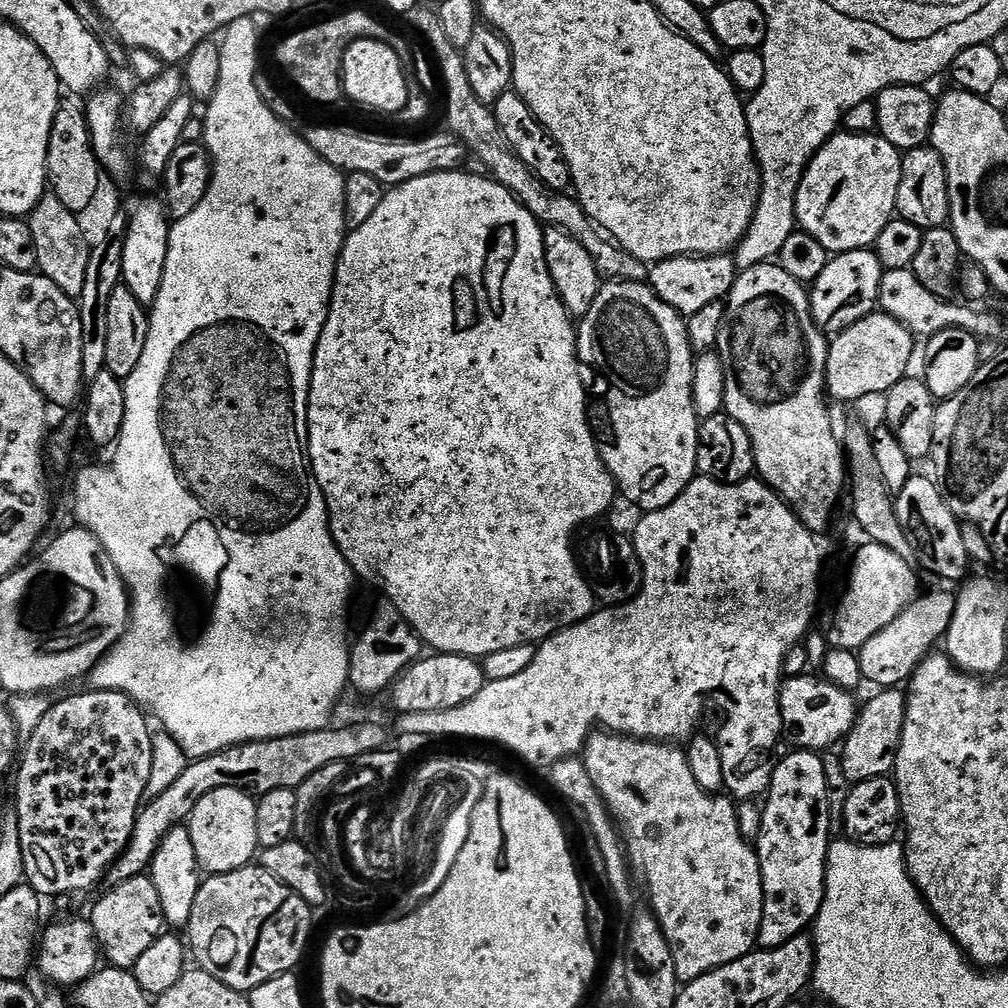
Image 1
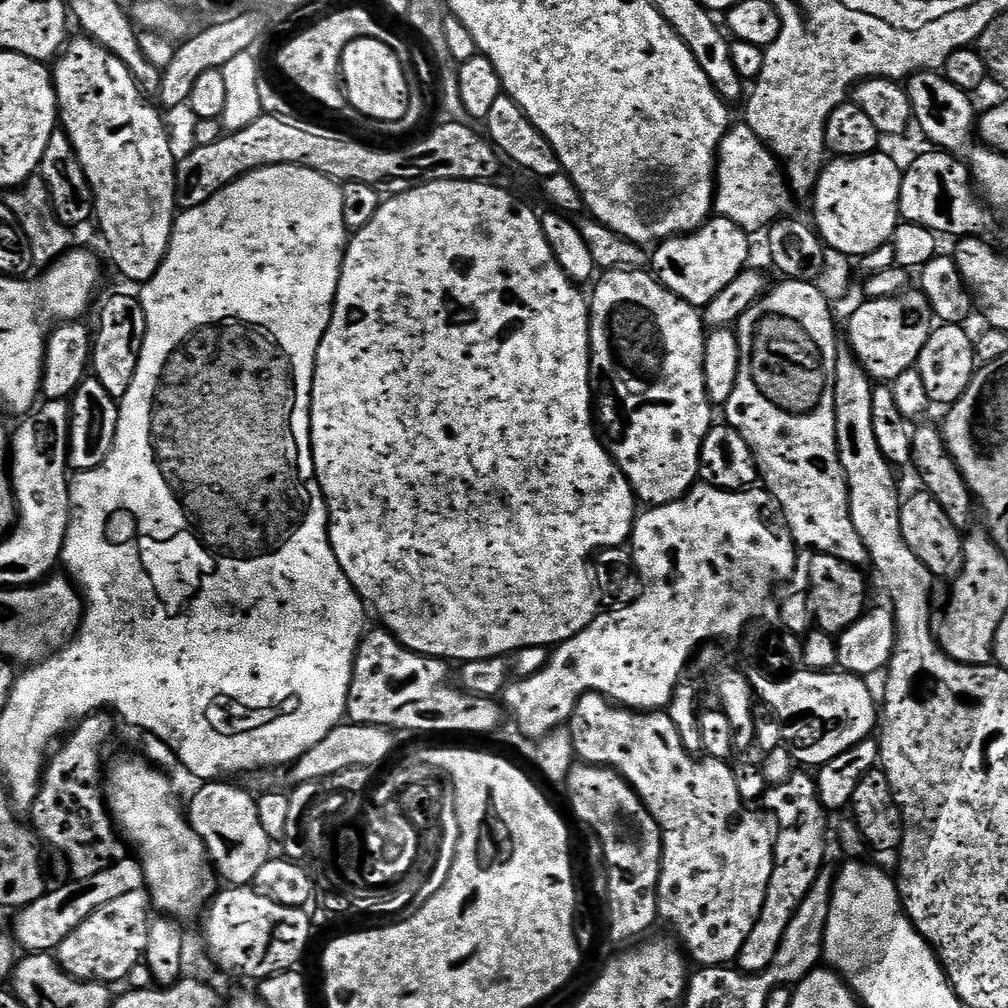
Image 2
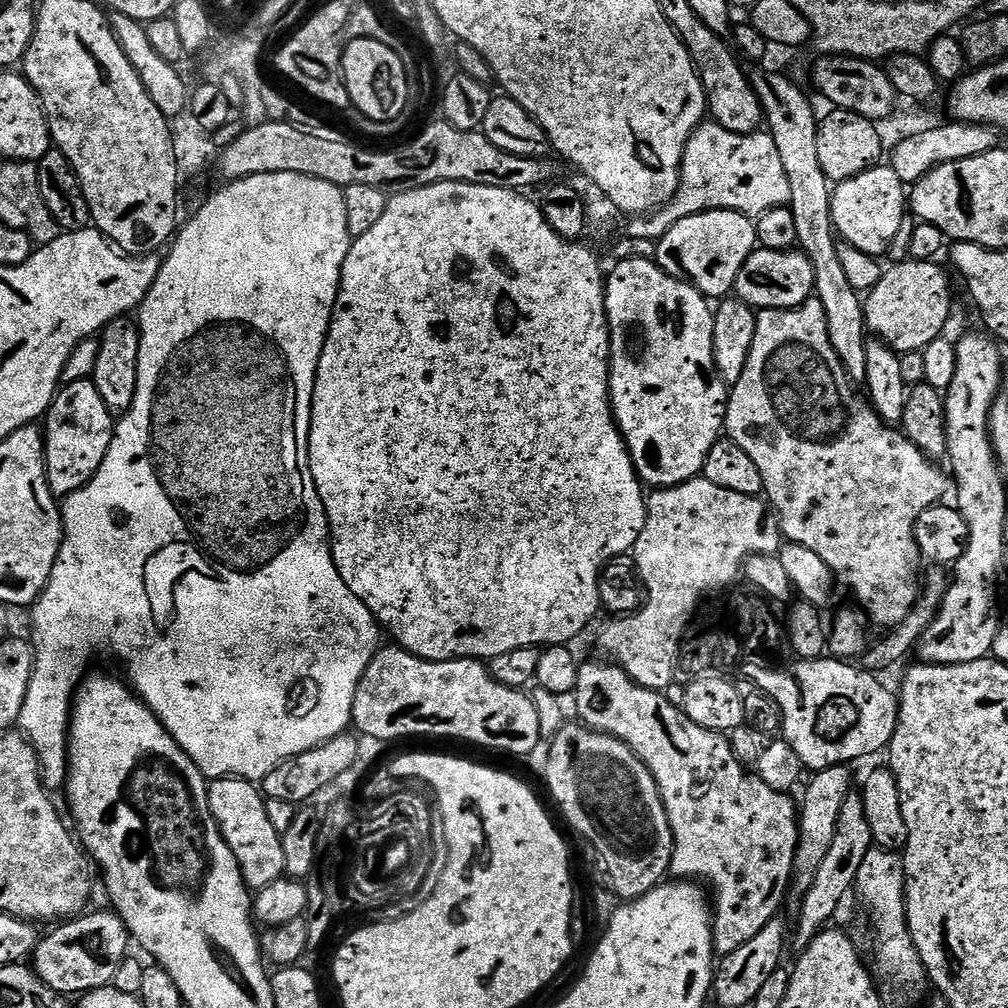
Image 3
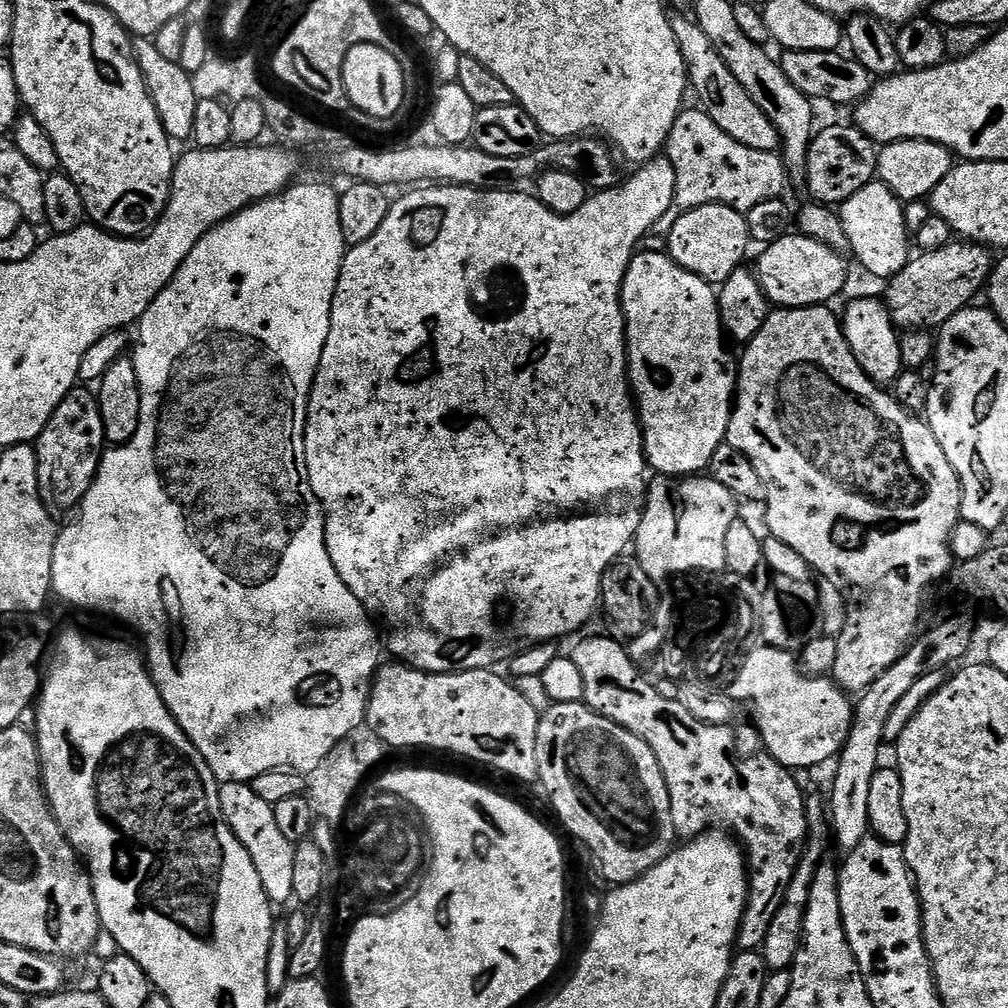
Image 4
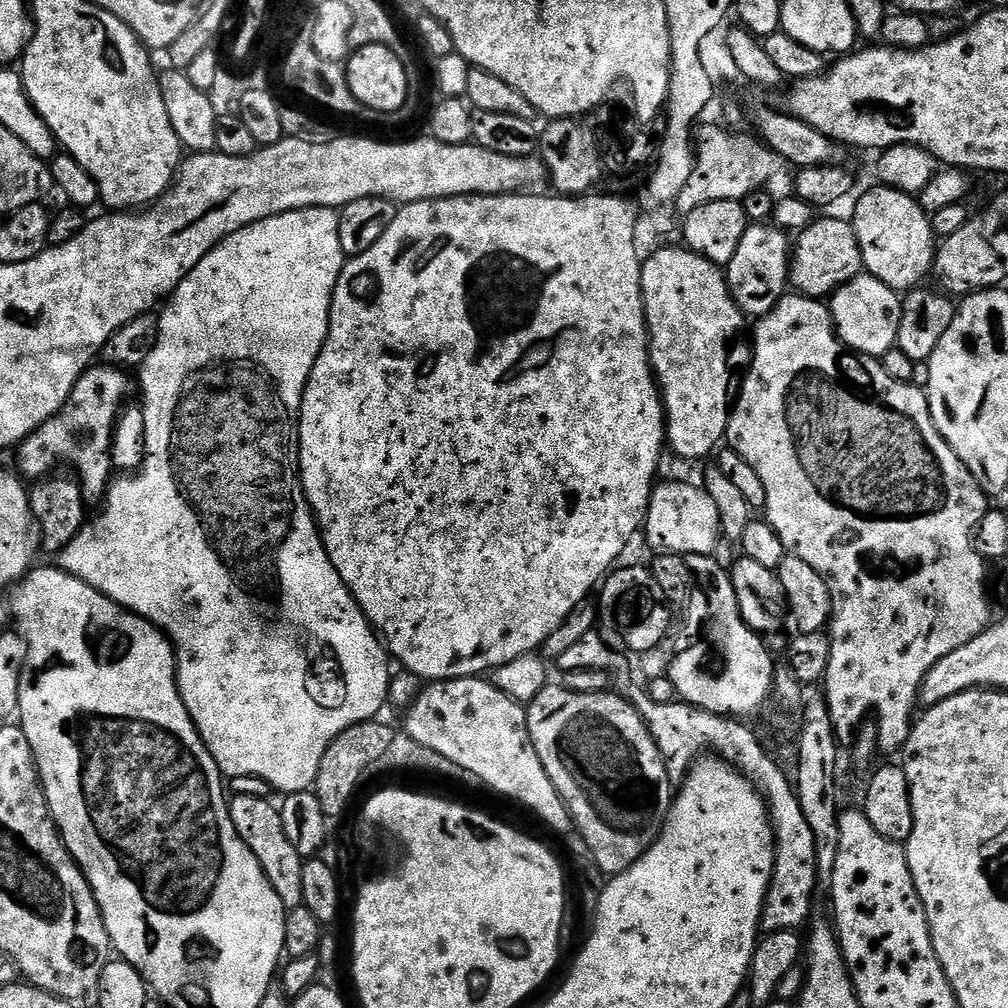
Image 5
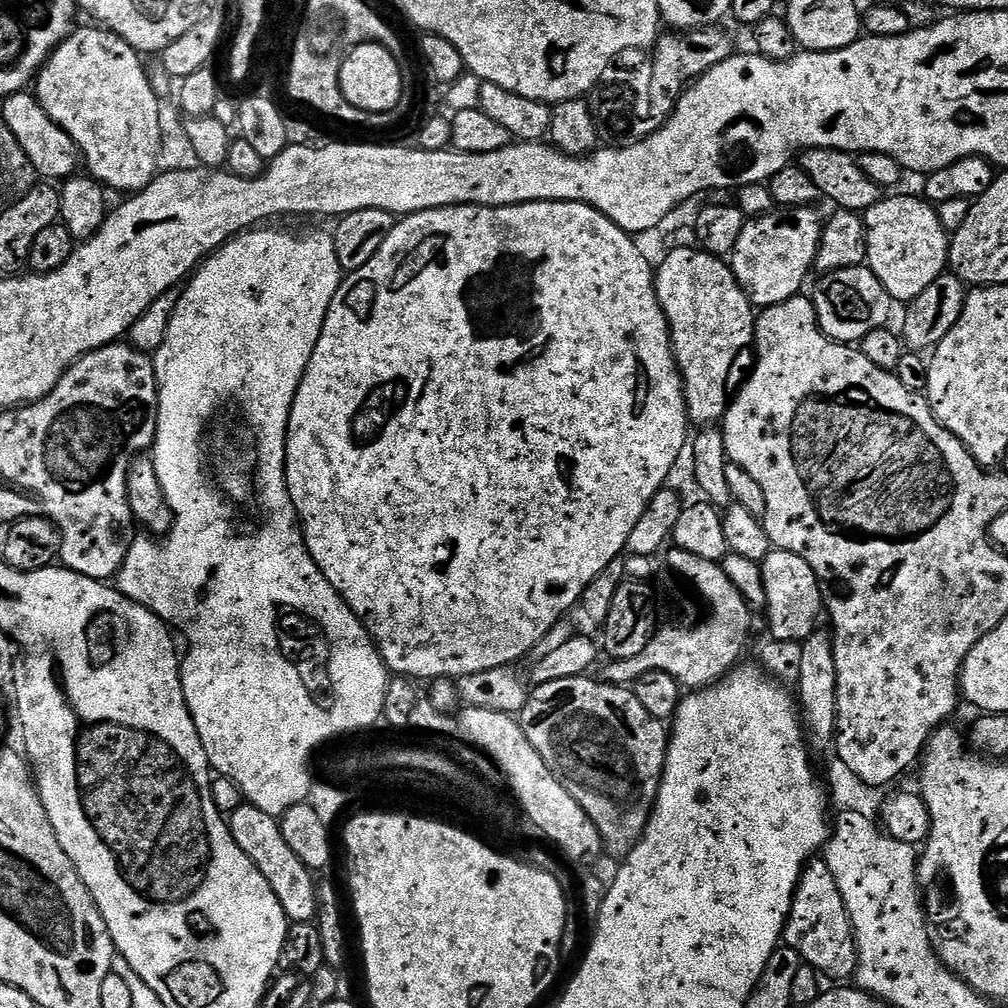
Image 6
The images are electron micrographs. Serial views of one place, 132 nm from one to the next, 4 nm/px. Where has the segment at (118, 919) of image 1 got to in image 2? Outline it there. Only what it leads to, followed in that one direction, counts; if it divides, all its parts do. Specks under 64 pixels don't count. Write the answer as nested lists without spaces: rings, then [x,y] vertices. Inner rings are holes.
[[[147,891],[106,902],[102,910],[94,910],[74,934],[57,946],[54,955],[60,961],[60,969],[75,980],[98,980],[109,986],[115,985],[115,980],[127,981],[130,970],[144,959],[153,919],[152,902]]]

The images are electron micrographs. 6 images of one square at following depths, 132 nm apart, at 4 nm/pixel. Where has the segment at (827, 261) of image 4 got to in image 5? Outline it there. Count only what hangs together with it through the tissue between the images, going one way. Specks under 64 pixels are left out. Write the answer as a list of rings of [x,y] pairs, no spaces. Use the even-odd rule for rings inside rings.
[[[813,219],[812,223],[795,237],[794,247],[790,252],[790,284],[801,296],[831,297],[843,284],[861,275],[863,268],[864,259],[858,246],[856,231],[847,219]]]

